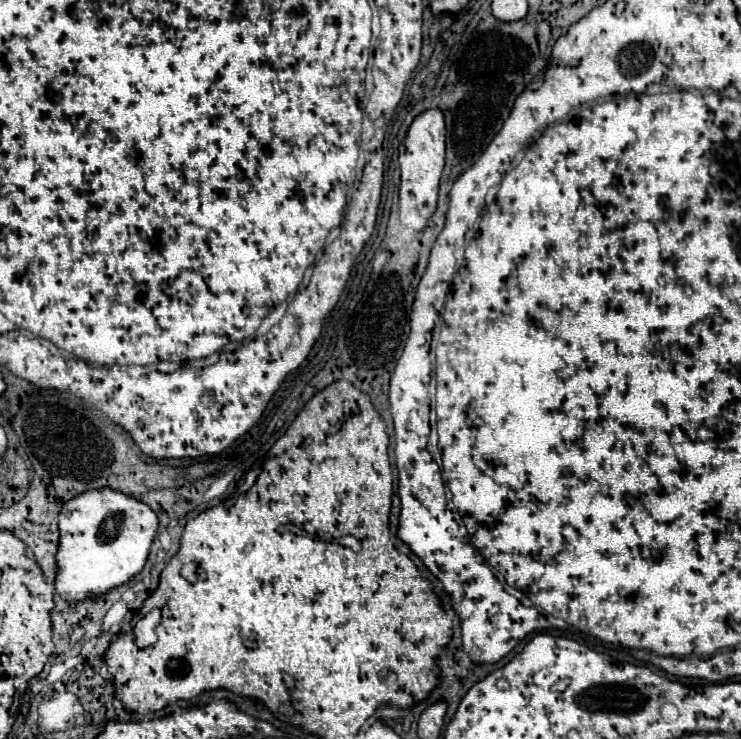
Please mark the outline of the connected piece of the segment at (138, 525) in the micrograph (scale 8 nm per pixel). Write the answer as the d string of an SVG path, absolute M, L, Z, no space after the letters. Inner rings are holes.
M100 488L68 500L60 510L58 526L58 572L54 586L70 606L76 606L80 600L104 596L116 586L128 584L144 568L159 521L144 502L112 488Z

